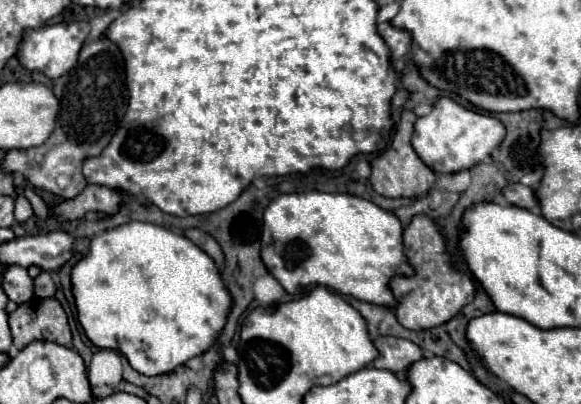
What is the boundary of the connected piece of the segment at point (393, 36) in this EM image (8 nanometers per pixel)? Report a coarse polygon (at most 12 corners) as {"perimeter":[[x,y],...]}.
{"perimeter":[[379,23],[377,33],[391,51],[391,61],[409,51],[409,33],[391,23]]}

